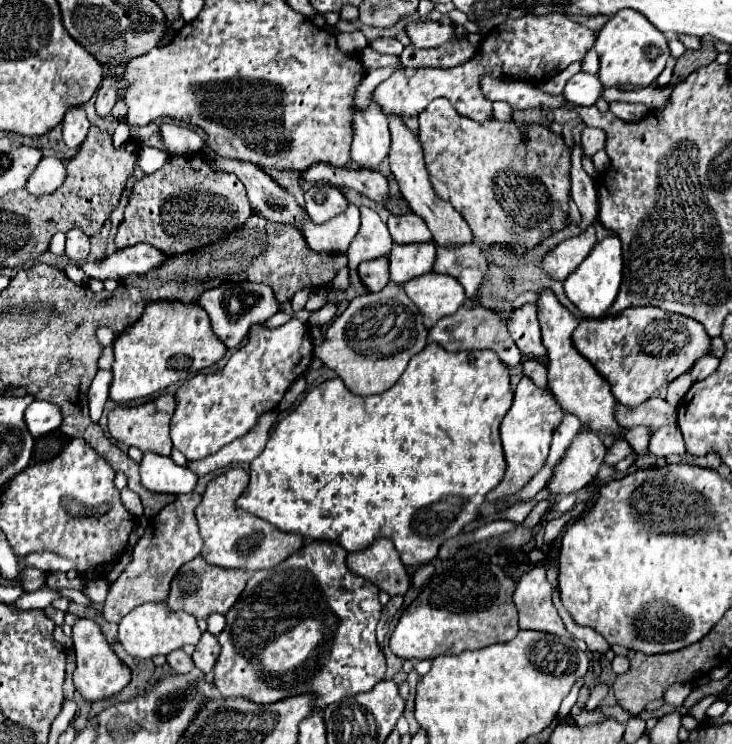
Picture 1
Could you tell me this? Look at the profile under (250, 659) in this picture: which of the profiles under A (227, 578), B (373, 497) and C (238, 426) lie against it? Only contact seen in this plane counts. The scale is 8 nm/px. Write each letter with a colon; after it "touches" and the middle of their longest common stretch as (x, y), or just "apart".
A: touches (240, 595)
B: touches (331, 541)
C: apart

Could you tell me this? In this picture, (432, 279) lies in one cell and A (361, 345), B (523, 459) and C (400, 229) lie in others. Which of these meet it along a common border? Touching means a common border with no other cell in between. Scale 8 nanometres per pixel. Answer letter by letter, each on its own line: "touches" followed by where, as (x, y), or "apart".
A: touches (416, 306)
B: apart
C: apart

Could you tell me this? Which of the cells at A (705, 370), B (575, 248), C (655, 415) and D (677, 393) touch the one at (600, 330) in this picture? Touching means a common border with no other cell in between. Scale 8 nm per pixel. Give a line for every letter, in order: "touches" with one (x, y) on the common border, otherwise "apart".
A: touches (696, 360)
B: apart
C: touches (635, 406)
D: touches (676, 377)

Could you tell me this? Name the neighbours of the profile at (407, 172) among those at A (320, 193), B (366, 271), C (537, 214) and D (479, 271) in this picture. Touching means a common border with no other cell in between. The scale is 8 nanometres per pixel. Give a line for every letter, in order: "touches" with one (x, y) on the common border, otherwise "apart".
A: apart
B: apart
C: touches (439, 196)
D: touches (453, 245)

